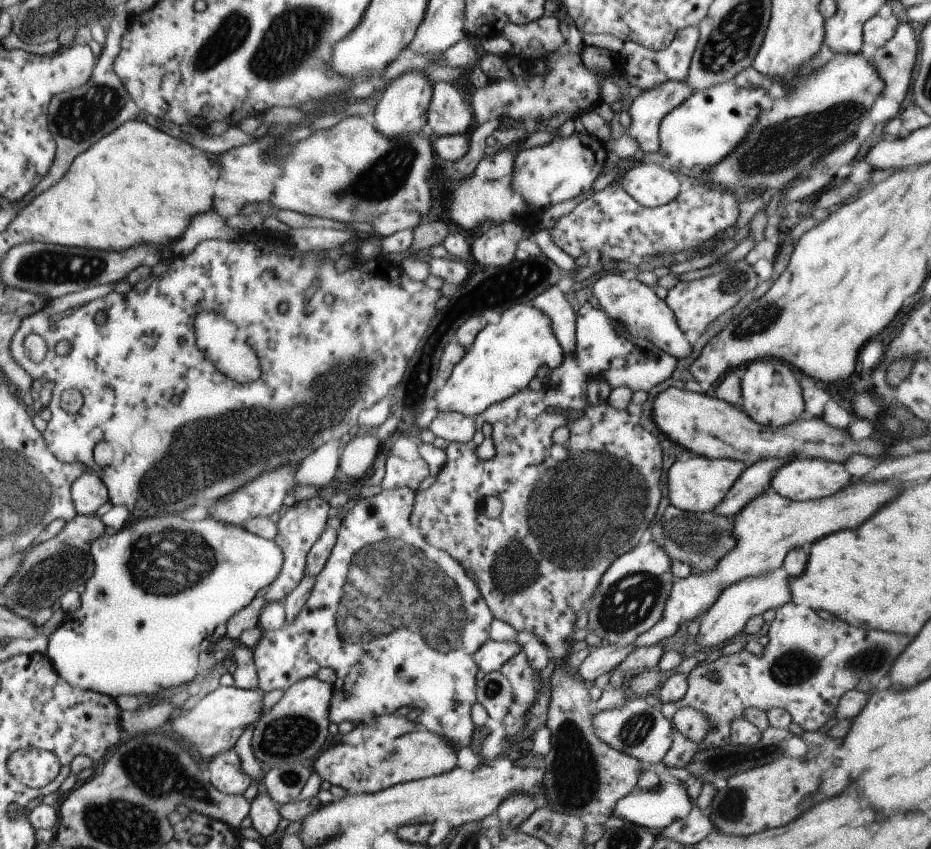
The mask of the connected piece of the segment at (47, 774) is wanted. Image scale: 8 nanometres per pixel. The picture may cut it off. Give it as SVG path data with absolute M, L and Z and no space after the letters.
M35 749L14 752L9 757L7 768L20 783L32 789L46 787L61 770L52 752Z

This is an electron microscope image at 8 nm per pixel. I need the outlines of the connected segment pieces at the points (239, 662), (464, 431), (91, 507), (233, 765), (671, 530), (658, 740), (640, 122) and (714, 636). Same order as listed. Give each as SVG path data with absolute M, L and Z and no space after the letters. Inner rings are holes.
M222 638L214 648L214 651L228 651L236 662L234 670L234 686L241 690L255 690L259 688L257 671L253 662L252 648L240 644L240 641L232 641L230 638Z
M453 411L444 412L434 418L428 429L448 443L468 443L475 436L475 420Z
M87 469L71 485L71 498L77 515L89 516L109 502L109 493L98 474Z
M234 748L210 760L207 777L211 785L226 795L243 796L253 782L243 772L241 759Z
M668 506L660 520L656 520L652 531L653 542L672 560L686 564L690 569L705 572L716 567L716 564L735 545L733 536L734 518L722 517L710 513L685 512Z
M644 697L628 701L620 708L593 714L593 726L605 744L647 766L663 761L671 748L670 728L673 728L673 722L662 716L660 704L650 706Z
M685 80L669 81L641 93L632 102L628 110L632 123L627 134L637 143L640 155L660 151L659 125L662 118L691 94Z
M781 567L774 573L762 577L751 577L727 587L724 593L720 594L718 601L709 609L709 612L700 619L700 632L696 636L696 642L702 647L702 651L705 648L716 649L726 646L728 640L732 640L745 631L750 618L763 616L768 610L776 611L790 603L787 578L786 570Z

